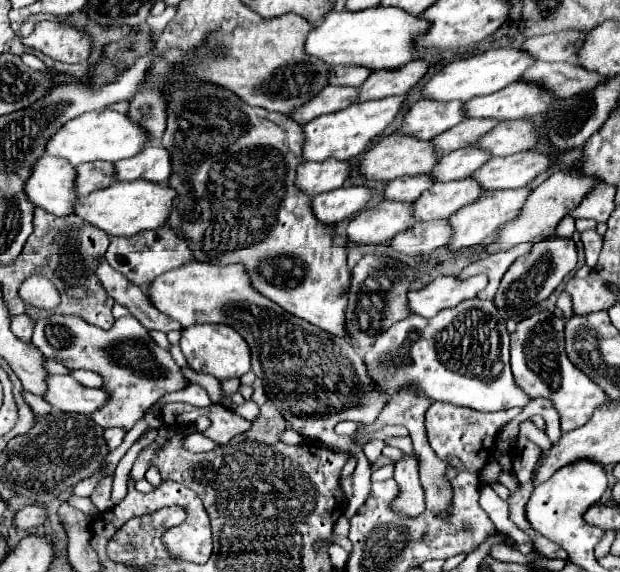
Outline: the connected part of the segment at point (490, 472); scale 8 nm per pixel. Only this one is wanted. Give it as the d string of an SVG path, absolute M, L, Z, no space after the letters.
M495 462L493 464L486 465L485 468L483 468L481 475L485 480L491 482L491 484L497 484L497 478L499 478L499 474L501 474L501 472L503 472L503 470L501 470L501 466L499 466L498 462Z

